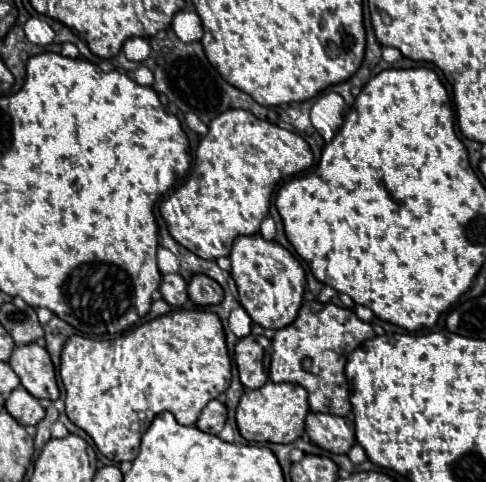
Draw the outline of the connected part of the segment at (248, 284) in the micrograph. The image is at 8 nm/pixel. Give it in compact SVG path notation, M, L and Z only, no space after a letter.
M258 234L238 236L230 252L230 262L232 262L230 274L238 286L240 304L244 306L248 316L262 328L272 330L292 324L304 300L306 278L300 262L278 242L274 240L268 242Z

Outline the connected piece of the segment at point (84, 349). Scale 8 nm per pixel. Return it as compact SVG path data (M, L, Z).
M172 310L150 322L144 322L124 336L94 340L74 334L62 350L60 378L66 388L66 416L94 440L96 448L112 462L134 460L140 438L160 412L172 412L178 424L194 426L202 408L228 390L232 380L230 356L224 342L222 322L214 312Z

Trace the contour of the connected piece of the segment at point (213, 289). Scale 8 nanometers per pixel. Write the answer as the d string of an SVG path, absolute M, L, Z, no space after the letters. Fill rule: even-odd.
M196 274L188 282L188 298L196 306L202 306L202 308L212 306L212 304L218 304L222 300L222 288L216 280L212 280L204 274Z

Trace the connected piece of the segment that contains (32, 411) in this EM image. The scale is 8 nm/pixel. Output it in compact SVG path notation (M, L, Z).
M18 386L6 400L6 412L16 418L22 426L36 426L44 418L44 408L40 402L24 388Z

